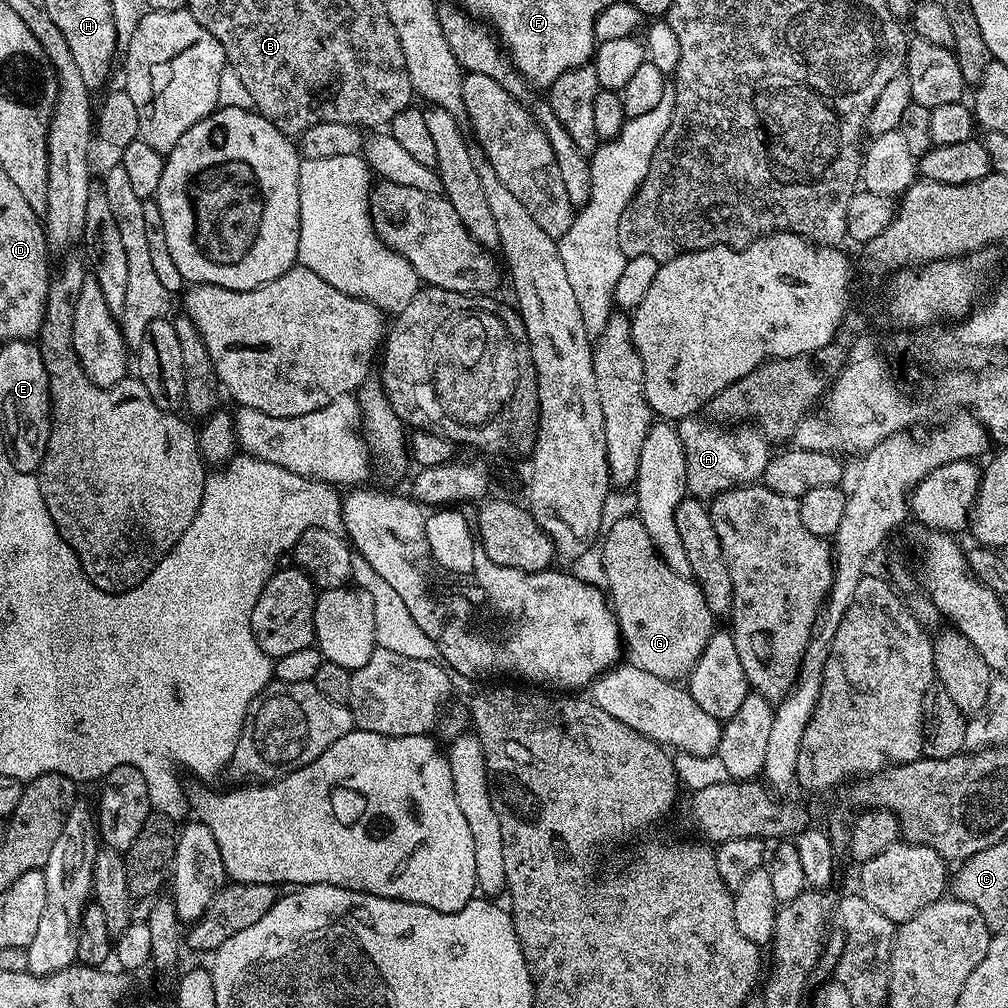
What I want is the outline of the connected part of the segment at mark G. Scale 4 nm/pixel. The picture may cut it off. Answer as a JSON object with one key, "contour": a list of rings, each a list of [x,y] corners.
{"contour":[[[630,514],[630,516],[620,516],[612,525],[607,525],[606,531],[602,536],[602,566],[606,566],[606,596],[612,606],[612,613],[616,616],[616,625],[620,628],[620,635],[622,637],[623,647],[630,655],[631,663],[635,664],[637,668],[646,670],[650,674],[654,674],[658,678],[663,680],[670,680],[673,682],[679,681],[679,676],[682,678],[687,677],[692,668],[699,660],[699,656],[703,654],[703,650],[706,648],[706,644],[714,631],[714,617],[710,606],[706,606],[706,598],[702,594],[702,590],[696,585],[696,581],[686,578],[680,578],[677,574],[674,574],[673,570],[667,566],[663,558],[656,552],[655,544],[650,540],[650,535],[646,534],[646,528],[639,520],[636,514]]]}

